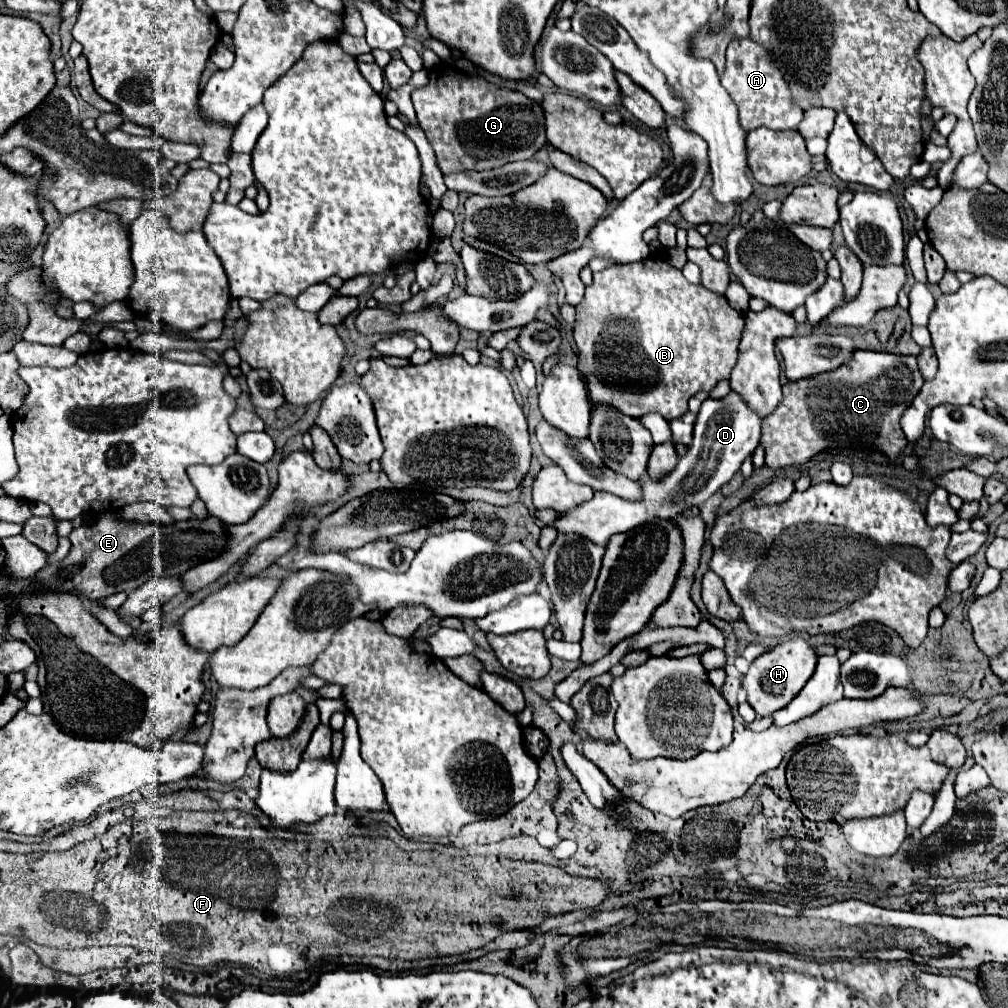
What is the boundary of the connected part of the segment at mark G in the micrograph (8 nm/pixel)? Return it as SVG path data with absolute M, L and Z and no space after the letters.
M446 65L430 69L428 79L430 79L428 85L412 91L412 103L416 109L418 123L424 129L424 133L438 157L438 167L442 169L442 173L466 171L466 169L474 169L474 171L496 169L510 161L530 159L538 149L544 147L546 135L544 135L542 109L536 101L530 101L526 95L522 95L518 91L510 91L496 83L490 83L482 77L464 75Z

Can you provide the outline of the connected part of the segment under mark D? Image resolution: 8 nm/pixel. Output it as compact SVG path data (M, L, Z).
M730 391L722 399L708 397L698 411L692 447L686 451L684 457L678 459L678 465L662 479L640 479L640 501L628 501L612 493L596 491L596 495L590 501L582 503L582 507L558 517L558 521L554 521L554 527L560 533L582 533L586 539L606 545L612 535L632 531L642 523L654 519L674 521L686 509L694 509L708 501L724 483L734 477L742 461L750 457L758 447L762 437L762 421L764 417L750 409L748 403L736 391Z

